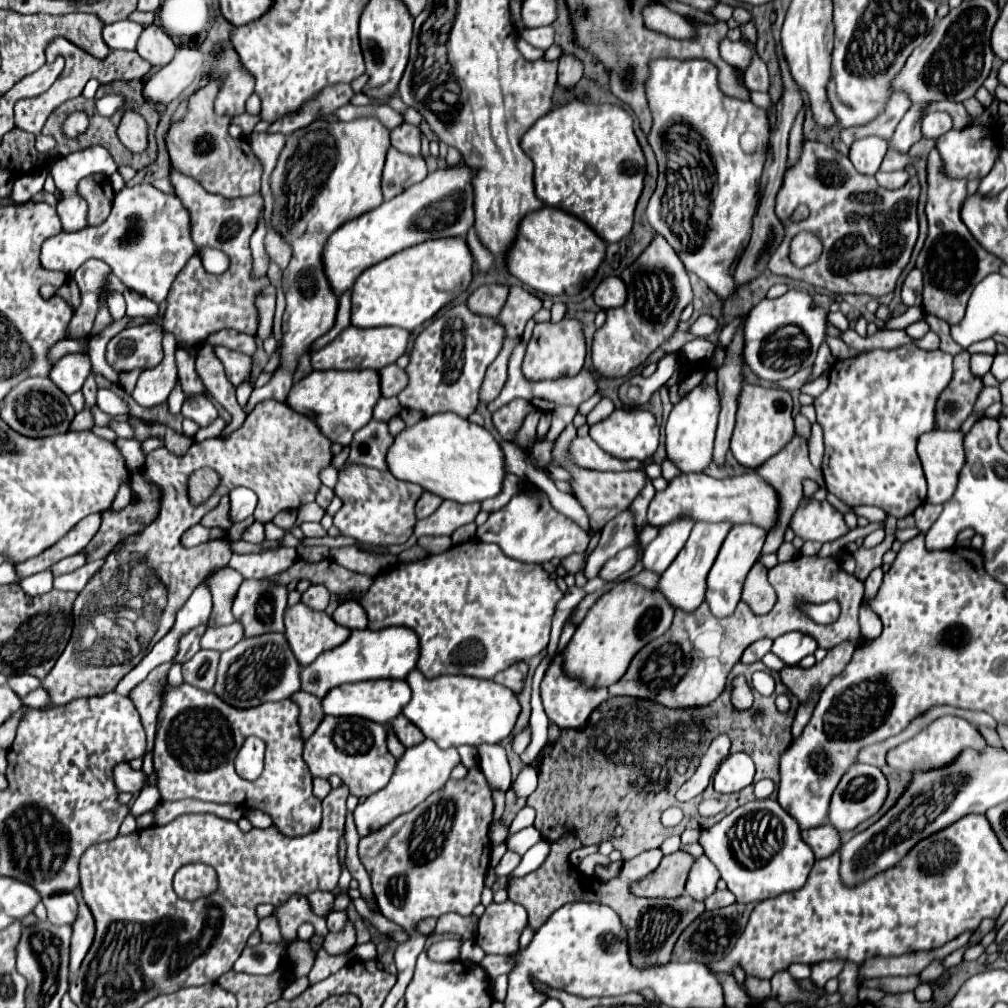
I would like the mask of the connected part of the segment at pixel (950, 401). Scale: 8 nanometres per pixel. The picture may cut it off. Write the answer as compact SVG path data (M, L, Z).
M962 350L954 356L954 376L936 402L936 428L958 430L970 416L982 380L970 374L970 354Z

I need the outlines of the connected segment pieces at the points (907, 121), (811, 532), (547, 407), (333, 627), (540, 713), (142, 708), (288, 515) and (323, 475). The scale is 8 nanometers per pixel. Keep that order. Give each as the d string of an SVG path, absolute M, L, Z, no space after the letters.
M914 104L906 112L902 122L896 126L896 132L894 132L892 140L888 142L892 150L906 154L922 138L922 132L920 132L920 110L926 108L926 106L928 104Z
M802 498L798 510L790 520L790 528L802 540L816 540L816 542L832 542L848 532L848 526L842 514L826 500Z
M520 342L512 356L510 356L510 364L508 364L508 380L500 392L500 396L496 400L492 400L488 404L488 410L490 414L494 414L498 408L502 408L504 404L512 402L514 398L524 398L528 402L532 402L538 410L544 410L544 412L552 412L554 406L580 406L582 402L586 402L594 392L596 392L596 380L594 376L588 372L588 370L582 370L580 374L576 374L574 378L556 378L556 380L542 380L542 382L528 382L526 378L522 378L522 372L520 372L520 364L522 364L522 358L524 358L524 350L526 350L526 344Z
M302 602L284 614L286 640L302 666L310 666L322 652L344 644L350 630L334 622L326 612L314 612Z
M547 655L536 668L532 678L532 693L530 700L532 709L530 717L531 741L526 750L520 755L525 765L530 765L532 763L547 740L548 717L546 716L540 697L540 683L549 664L550 656Z
M162 664L156 670L150 672L150 676L140 682L136 688L132 688L132 692L128 694L128 698L132 700L132 704L136 706L142 726L146 730L146 754L152 752L154 748L154 736L156 736L156 716L160 710L160 694L162 694L162 682L168 676L172 664Z
M286 510L286 512L280 512L272 522L278 524L278 526L282 526L284 530L288 530L292 524L296 524L296 516L298 516L296 510Z
M330 464L328 468L324 468L324 470L320 472L320 480L322 480L322 484L326 484L326 486L334 488L334 486L336 486L336 482L338 482L338 470Z

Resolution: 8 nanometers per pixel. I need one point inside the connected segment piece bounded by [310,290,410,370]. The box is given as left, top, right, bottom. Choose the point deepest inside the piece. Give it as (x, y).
(378, 347)

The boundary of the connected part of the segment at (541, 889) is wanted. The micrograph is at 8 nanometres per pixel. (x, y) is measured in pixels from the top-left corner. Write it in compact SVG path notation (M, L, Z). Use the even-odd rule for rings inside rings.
M572 832L560 836L556 842L552 842L550 854L538 870L534 870L522 878L516 878L516 880L512 878L508 882L510 900L518 902L526 908L528 922L534 930L538 930L546 922L546 918L550 918L550 914L554 914L560 906L564 906L568 902L600 902L600 904L612 906L628 928L628 944L630 944L632 964L642 966L642 968L652 966L652 964L666 964L670 960L672 946L674 946L676 938L680 936L680 932L704 912L704 902L698 902L688 896L678 896L678 898L668 900L668 898L638 898L632 894L632 890L630 890L632 882L638 882L648 872L650 860L662 858L660 850L648 850L632 860L626 860L620 876L616 876L608 882L600 882L594 876L584 876L578 870L572 870L572 864L568 862L570 846L582 846L578 842L580 840L576 840L576 836Z

